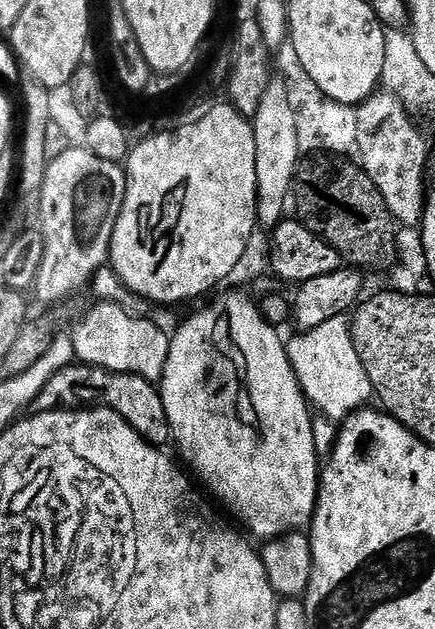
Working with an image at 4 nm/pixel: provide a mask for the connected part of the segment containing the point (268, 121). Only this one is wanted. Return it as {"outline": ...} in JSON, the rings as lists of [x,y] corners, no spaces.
{"outline":[[[271,83],[267,87],[267,91],[263,95],[263,103],[259,103],[259,111],[251,119],[253,123],[253,130],[255,131],[255,179],[257,180],[257,220],[258,222],[260,222],[262,226],[266,225],[266,227],[269,228],[269,231],[276,230],[279,222],[282,220],[282,218],[284,218],[281,216],[283,216],[285,213],[285,201],[287,205],[287,198],[290,196],[291,186],[297,176],[299,162],[302,160],[303,157],[303,152],[300,147],[299,131],[296,130],[296,125],[298,122],[298,114],[299,113],[291,107],[286,86],[281,83],[279,83],[279,85],[277,85],[277,83]]]}

